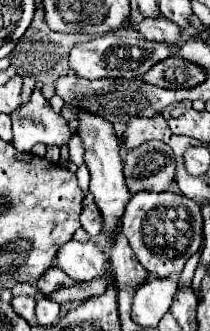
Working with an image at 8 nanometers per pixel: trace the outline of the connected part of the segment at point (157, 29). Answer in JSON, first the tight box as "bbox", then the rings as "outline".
{"bbox":[131,17,179,43],"outline":[[[145,17],[137,25],[131,27],[133,31],[141,33],[143,39],[151,41],[167,41],[167,43],[179,43],[179,27],[167,19],[159,17]]]}

